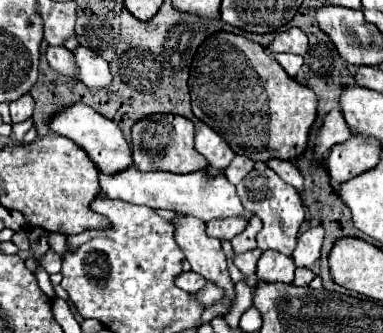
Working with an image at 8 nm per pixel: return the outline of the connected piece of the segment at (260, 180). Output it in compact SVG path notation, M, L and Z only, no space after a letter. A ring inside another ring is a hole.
M256 166L252 172L248 172L246 178L242 178L240 184L236 184L236 192L242 206L246 206L246 210L250 210L254 216L258 216L264 222L264 228L256 236L258 248L276 250L286 256L292 256L298 238L298 228L304 222L304 206L300 194L268 166Z

